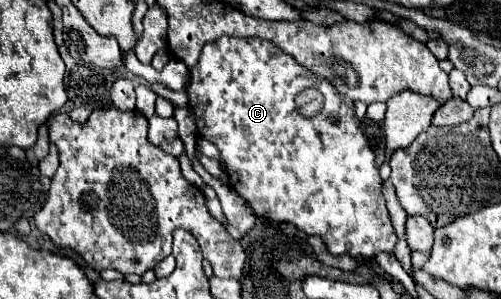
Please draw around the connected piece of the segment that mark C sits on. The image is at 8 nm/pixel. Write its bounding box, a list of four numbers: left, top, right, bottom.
[187,37,397,259]

